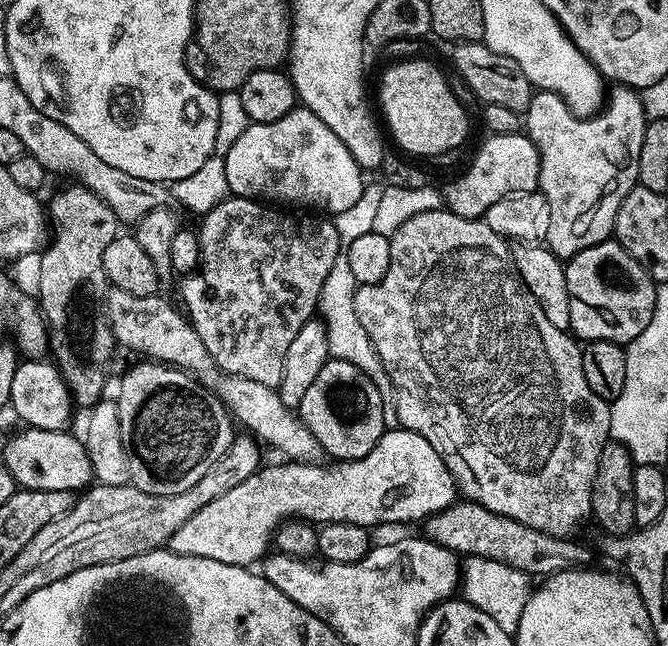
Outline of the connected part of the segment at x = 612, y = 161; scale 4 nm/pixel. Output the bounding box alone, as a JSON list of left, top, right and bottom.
[522,87,649,262]

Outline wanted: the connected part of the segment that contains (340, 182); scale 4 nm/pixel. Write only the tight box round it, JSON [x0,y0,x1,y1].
[223,106,366,214]

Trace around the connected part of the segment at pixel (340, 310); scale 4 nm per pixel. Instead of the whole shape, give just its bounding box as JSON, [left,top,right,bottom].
[318,254,397,426]

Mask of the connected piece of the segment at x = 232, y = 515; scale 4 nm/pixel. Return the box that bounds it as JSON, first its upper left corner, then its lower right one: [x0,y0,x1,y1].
[167,426,458,566]

